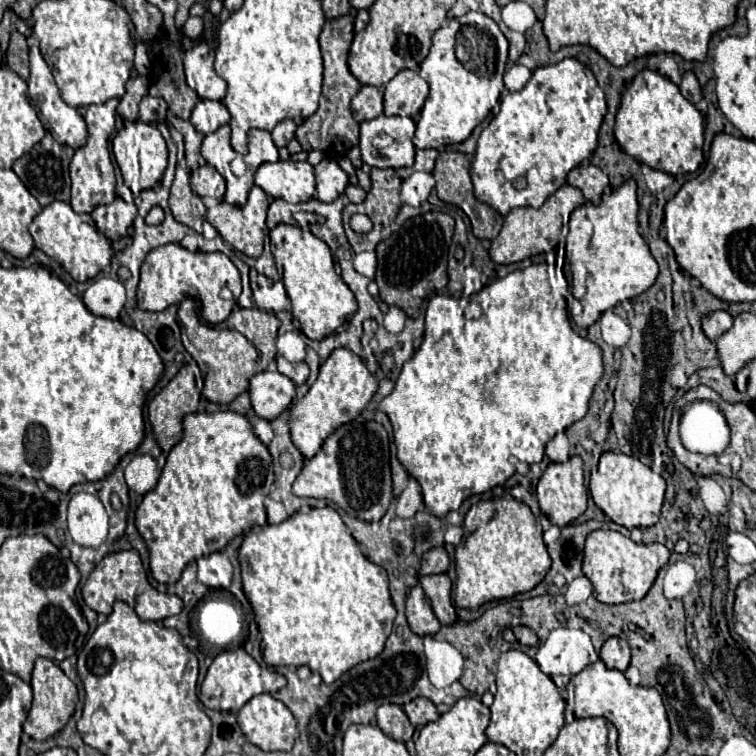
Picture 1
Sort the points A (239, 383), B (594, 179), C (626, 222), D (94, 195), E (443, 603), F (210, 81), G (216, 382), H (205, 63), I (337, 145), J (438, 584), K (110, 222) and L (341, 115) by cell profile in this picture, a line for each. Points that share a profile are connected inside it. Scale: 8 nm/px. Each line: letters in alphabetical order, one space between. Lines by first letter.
A G
B
C
D
E J
F H
I L
K

